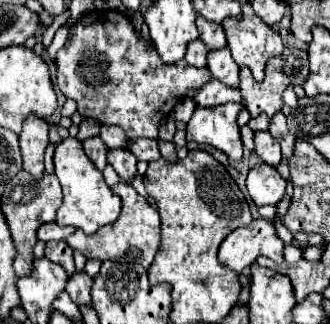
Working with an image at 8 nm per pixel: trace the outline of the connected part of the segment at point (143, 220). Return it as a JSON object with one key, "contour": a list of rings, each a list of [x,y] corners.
{"contour":[[[120,180],[116,186],[112,186],[112,192],[122,198],[122,214],[120,214],[120,218],[114,224],[110,224],[110,226],[102,226],[92,236],[86,236],[82,230],[76,230],[72,236],[66,238],[66,242],[68,242],[68,246],[72,246],[72,250],[82,252],[88,260],[100,260],[100,262],[104,262],[104,260],[140,262],[140,266],[148,268],[152,264],[152,260],[154,260],[154,254],[158,252],[160,216],[146,202],[146,198],[140,196],[130,184]]]}

